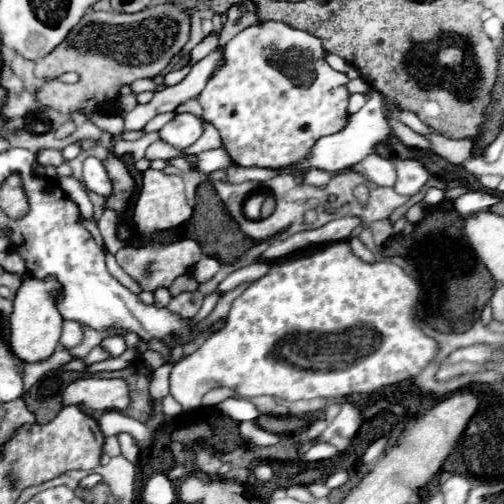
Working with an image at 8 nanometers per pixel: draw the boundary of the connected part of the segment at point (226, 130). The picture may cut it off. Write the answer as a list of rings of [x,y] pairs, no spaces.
[[[261,22],[245,28],[227,42],[225,64],[207,82],[199,102],[203,106],[203,118],[219,130],[223,148],[229,152],[233,164],[245,168],[287,168],[297,160],[307,158],[319,138],[345,128],[349,118],[347,82],[349,78],[345,74],[327,66],[319,38],[297,28],[289,28],[283,22]]]

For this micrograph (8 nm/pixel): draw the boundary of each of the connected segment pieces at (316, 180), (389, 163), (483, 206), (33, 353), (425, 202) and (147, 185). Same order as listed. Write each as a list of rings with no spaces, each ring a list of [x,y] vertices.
[[[311,170],[309,171],[304,178],[306,184],[315,186],[315,187],[324,187],[333,176],[339,174],[340,172],[328,172],[322,170]]]
[[[363,160],[355,166],[355,170],[361,172],[367,180],[375,182],[377,186],[391,188],[397,180],[393,160]]]
[[[465,192],[461,194],[459,198],[455,198],[455,212],[459,216],[469,216],[473,212],[481,212],[481,210],[487,210],[489,206],[493,206],[495,202],[499,202],[501,198],[491,194],[491,192]]]
[[[27,274],[23,280],[15,300],[13,300],[13,314],[11,314],[11,350],[23,362],[41,362],[47,360],[57,344],[61,332],[61,314],[57,312],[53,292],[57,290],[57,282],[53,278],[37,280],[35,276]]]
[[[429,188],[427,194],[425,194],[425,198],[421,200],[421,206],[437,206],[441,200],[443,200],[443,190]]]
[[[151,168],[143,172],[143,186],[141,186],[141,192],[135,202],[133,222],[137,224],[137,232],[141,232],[141,236],[145,236],[145,240],[149,240],[159,230],[169,230],[173,226],[187,222],[191,218],[191,214],[193,214],[193,206],[185,198],[183,180],[179,176],[169,176],[161,170],[151,170]]]

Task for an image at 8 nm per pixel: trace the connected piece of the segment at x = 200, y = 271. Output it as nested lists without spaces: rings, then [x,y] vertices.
[[[203,256],[197,264],[195,264],[195,268],[193,268],[193,276],[197,278],[197,282],[207,282],[207,280],[211,280],[213,276],[215,276],[215,272],[219,270],[219,266],[221,266],[221,262],[217,260],[217,258],[213,258],[213,256]]]

